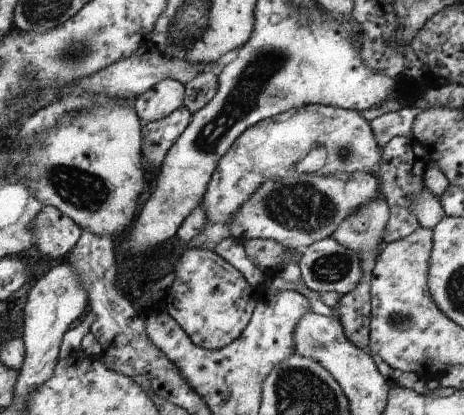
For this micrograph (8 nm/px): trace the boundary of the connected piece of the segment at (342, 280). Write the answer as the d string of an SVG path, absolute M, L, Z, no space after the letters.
M332 237L313 243L311 247L306 247L303 252L305 255L300 261L303 279L308 287L316 292L335 291L339 297L342 297L351 293L363 279L363 267L361 267L359 253L351 251Z

